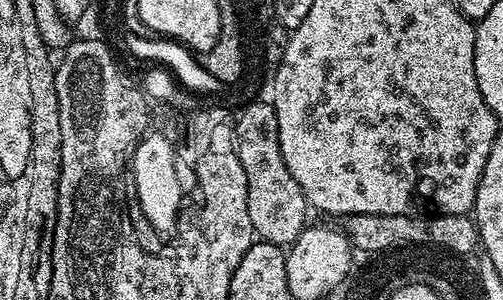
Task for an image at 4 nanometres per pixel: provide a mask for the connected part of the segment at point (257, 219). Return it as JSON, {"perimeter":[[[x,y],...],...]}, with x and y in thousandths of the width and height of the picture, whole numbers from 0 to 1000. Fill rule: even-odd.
{"perimeter":[[[535,333],[489,350],[465,420],[465,500],[493,597],[493,730],[501,730],[507,780],[543,817],[575,823],[584,813],[612,747],[612,687],[596,610],[581,597],[565,517],[557,517],[557,437],[549,370]]]}

